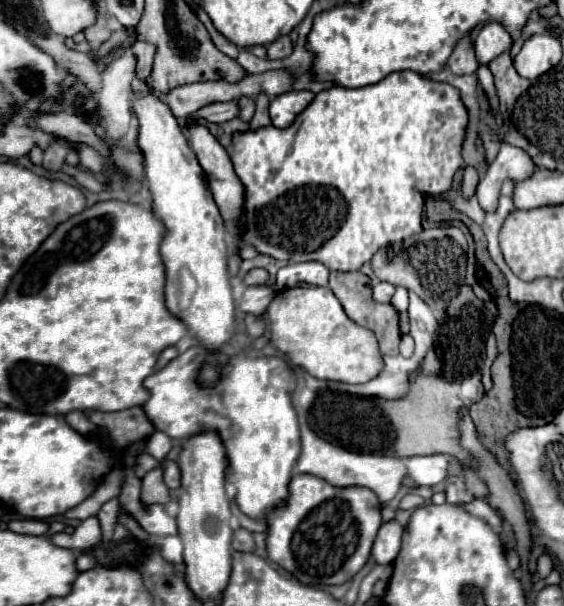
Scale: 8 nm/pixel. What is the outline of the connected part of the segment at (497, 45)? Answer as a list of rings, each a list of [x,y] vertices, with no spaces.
[[[492,21],[482,25],[476,37],[476,55],[480,63],[490,63],[494,57],[498,57],[504,51],[510,51],[512,37],[504,29],[504,25]]]

